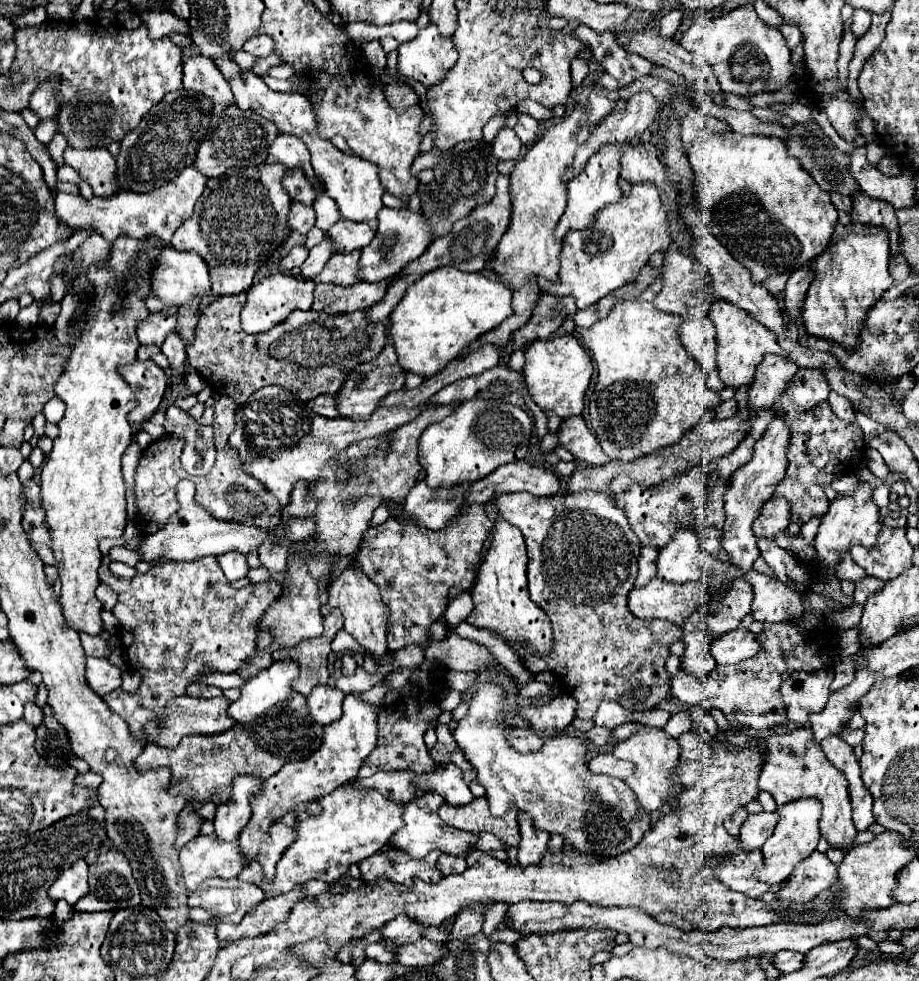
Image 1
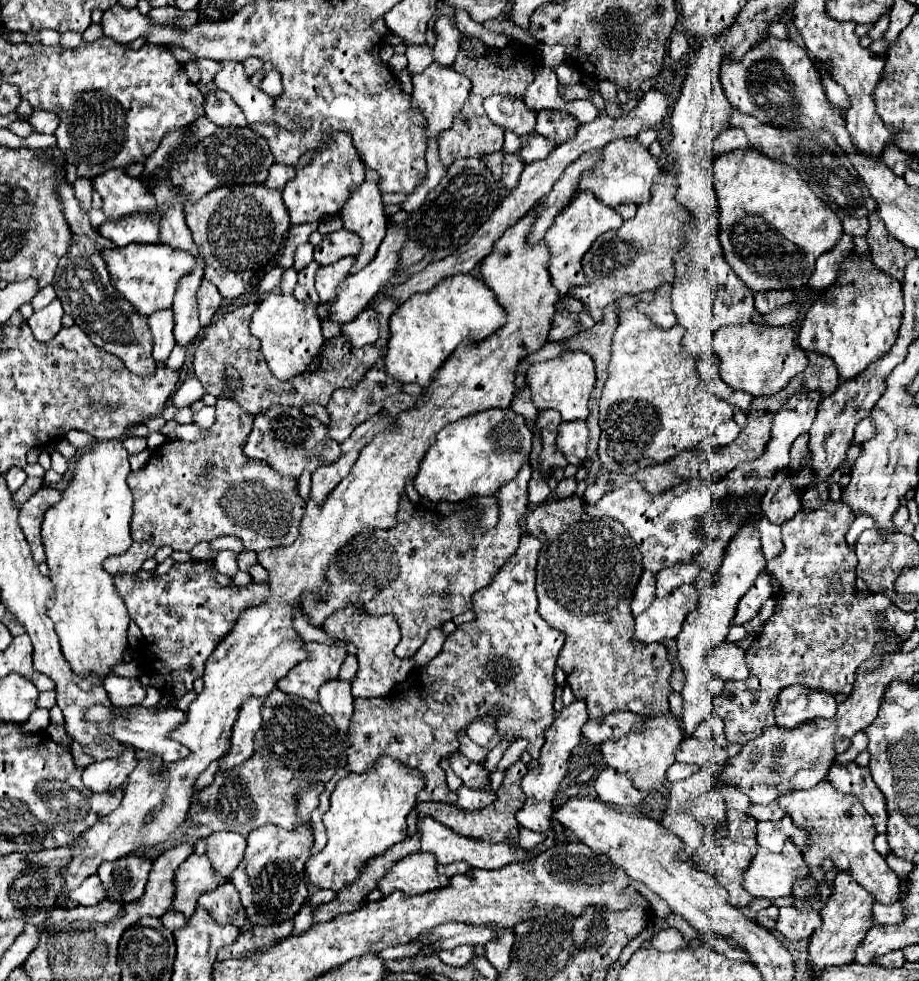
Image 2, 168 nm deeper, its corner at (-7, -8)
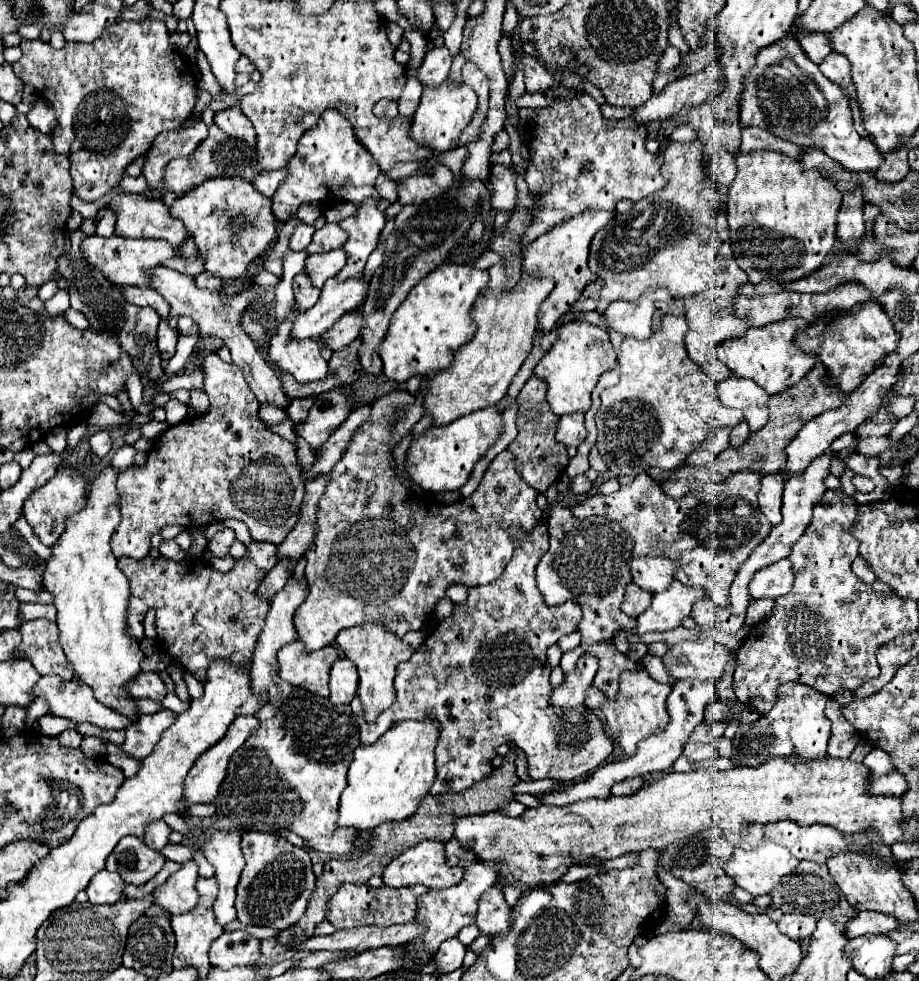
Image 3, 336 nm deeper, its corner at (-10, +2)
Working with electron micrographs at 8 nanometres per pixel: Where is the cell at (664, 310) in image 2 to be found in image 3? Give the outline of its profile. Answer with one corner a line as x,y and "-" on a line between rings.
666,287
646,289
636,303
614,301
604,311
608,327
630,335
634,339
648,339
652,335
652,317
656,303
672,303
672,295

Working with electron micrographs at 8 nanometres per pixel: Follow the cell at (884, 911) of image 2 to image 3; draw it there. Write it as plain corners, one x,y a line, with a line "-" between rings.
860,911
854,919
846,925
848,937
860,937
860,935
878,935
888,933
898,927
898,921
892,915
882,915
874,911

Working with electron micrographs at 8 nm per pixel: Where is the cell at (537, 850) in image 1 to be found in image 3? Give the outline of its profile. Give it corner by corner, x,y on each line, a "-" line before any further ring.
580,657
576,669
566,675
564,685
556,687
550,705
554,707
570,707
570,709
584,709
584,699
588,687
592,687
592,679
598,671
598,659
594,657

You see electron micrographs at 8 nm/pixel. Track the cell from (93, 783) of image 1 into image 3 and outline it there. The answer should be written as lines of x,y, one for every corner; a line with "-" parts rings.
168,709
162,713
138,717
134,725
126,727
126,741
120,745
120,749
132,759
142,761
158,743
162,731
172,725
172,721
174,721
174,713

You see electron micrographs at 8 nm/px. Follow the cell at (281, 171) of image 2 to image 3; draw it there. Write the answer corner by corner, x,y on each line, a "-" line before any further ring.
278,169
278,171
262,171
254,181
252,181
252,185
260,191
260,193
264,193
266,197
272,197
274,195
274,191
278,189
278,185
286,179
286,169

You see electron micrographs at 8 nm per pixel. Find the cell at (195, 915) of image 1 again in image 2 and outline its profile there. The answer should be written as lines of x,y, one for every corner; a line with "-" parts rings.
171,908
166,914
159,918
162,924
171,931
186,925
186,919
179,916
179,912

